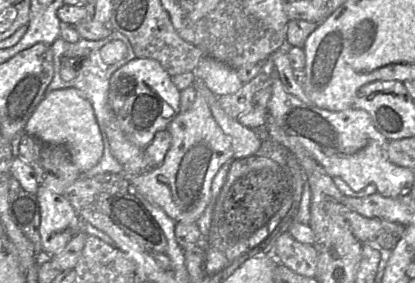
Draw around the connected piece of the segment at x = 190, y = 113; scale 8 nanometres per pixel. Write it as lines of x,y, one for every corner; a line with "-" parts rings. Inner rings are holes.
196,92
192,106
180,112
167,130
171,135
171,145
164,161
157,167
129,177
131,190
162,208
175,222
196,223
211,199
215,175
223,164
233,158
231,141
217,124
200,92

